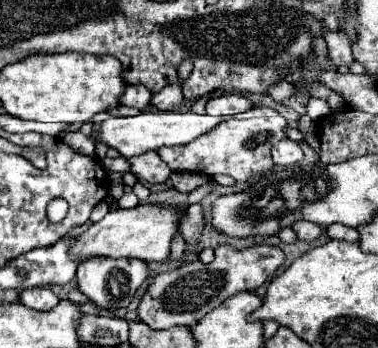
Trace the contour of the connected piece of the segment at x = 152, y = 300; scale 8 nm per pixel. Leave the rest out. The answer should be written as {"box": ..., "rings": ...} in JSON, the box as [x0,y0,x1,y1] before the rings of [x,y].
{"box":[139,245,285,329],"rings":[[[219,245],[215,259],[205,265],[201,261],[189,263],[181,269],[173,269],[157,275],[149,291],[139,303],[139,319],[151,329],[169,329],[173,325],[195,325],[209,311],[239,291],[255,291],[285,263],[285,253],[273,245],[253,245],[247,249],[233,249],[231,245]]]}

